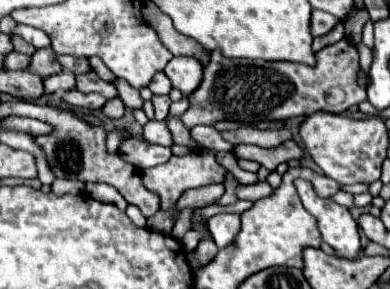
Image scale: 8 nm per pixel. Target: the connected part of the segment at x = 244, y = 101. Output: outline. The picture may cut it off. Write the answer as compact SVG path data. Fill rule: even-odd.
M343 37L315 53L315 65L283 63L283 61L249 61L229 59L219 51L207 51L209 63L203 65L203 79L195 93L187 95L189 109L181 115L187 129L195 125L215 125L217 121L235 121L243 125L273 123L289 117L311 115L319 109L343 113L351 105L367 101L365 89L357 85L359 53L357 47Z

